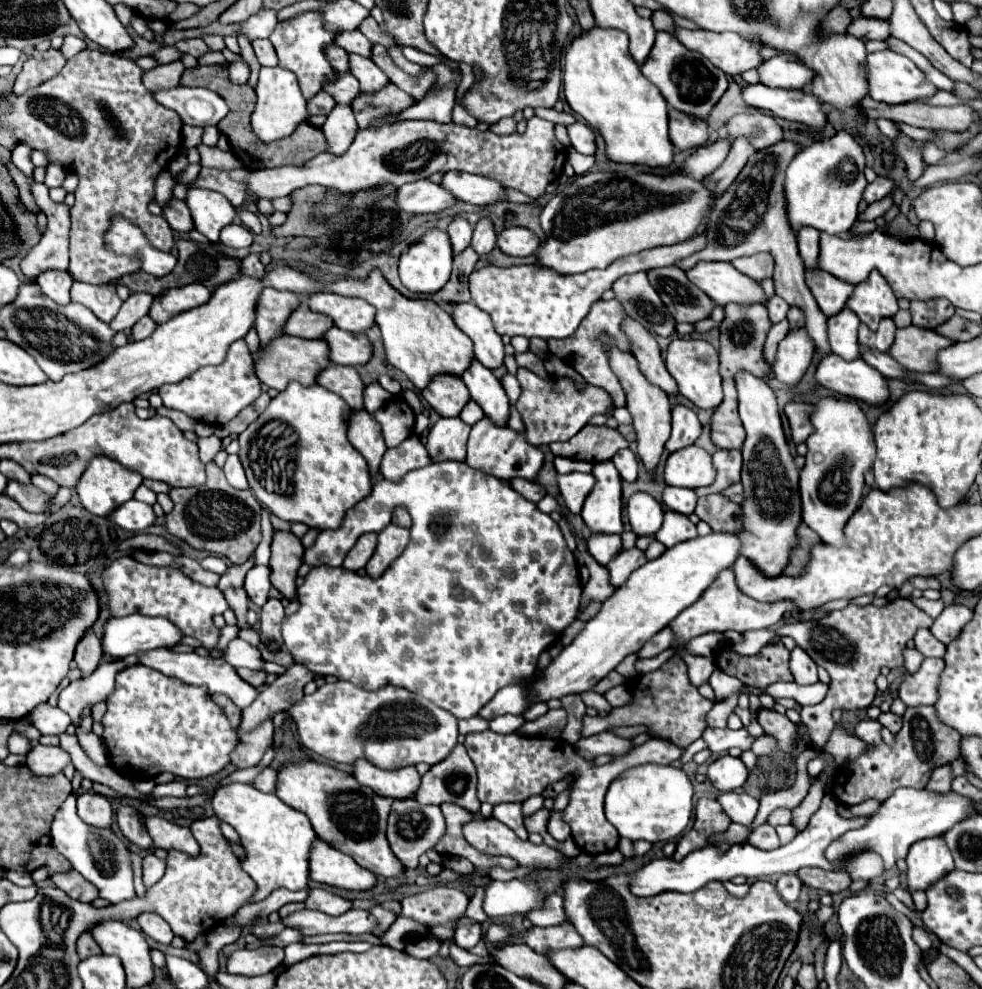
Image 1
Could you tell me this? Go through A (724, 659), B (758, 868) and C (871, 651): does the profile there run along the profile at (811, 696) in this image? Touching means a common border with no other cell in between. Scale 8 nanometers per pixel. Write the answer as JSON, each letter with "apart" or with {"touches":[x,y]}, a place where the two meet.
{"A":{"touches":[776,682]},"B":"apart","C":{"touches":[818,702]}}

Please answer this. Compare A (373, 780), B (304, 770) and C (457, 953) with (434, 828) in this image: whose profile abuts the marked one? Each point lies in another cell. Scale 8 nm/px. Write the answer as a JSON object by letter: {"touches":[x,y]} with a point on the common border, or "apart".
{"A":{"touches":[403,798]},"B":{"touches":[388,842]},"C":"apart"}

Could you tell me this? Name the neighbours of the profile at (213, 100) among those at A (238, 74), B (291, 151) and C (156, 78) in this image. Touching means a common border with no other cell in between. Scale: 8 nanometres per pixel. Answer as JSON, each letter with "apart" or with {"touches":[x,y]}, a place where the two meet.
{"A":"apart","B":{"touches":[214,93]},"C":{"touches":[166,87]}}

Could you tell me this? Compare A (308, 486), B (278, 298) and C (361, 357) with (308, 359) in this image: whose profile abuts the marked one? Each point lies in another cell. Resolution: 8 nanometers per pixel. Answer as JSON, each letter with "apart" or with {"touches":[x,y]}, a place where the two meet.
{"A":{"touches":[299,384]},"B":{"touches":[271,339]},"C":{"touches":[328,350]}}

